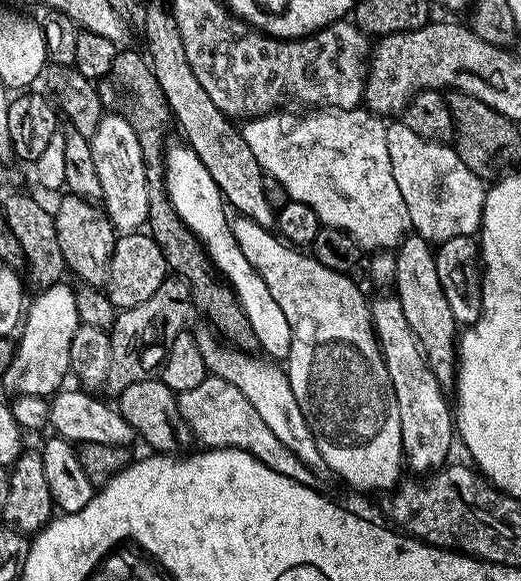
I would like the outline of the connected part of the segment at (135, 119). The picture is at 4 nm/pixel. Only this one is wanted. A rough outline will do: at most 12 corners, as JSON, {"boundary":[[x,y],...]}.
{"boundary":[[118,51],[102,110],[131,123],[149,184],[147,232],[193,304],[237,347],[241,304],[165,194],[169,104],[148,60]]}

